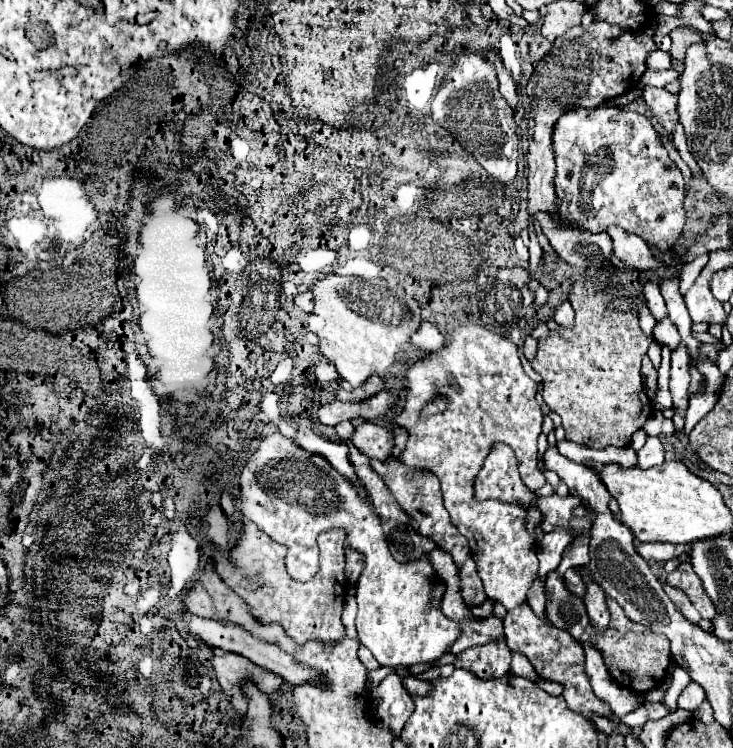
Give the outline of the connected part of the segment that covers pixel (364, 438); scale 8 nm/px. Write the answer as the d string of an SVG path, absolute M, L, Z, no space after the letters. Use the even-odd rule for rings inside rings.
M364 422L360 426L354 428L352 434L352 444L366 454L368 458L376 458L380 462L388 462L390 452L392 452L392 442L390 442L390 434L386 432L384 426L378 424L370 424Z

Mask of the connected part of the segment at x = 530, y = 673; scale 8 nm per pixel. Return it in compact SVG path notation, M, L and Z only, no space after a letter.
M512 652L512 674L516 676L524 676L524 678L530 678L530 680L538 680L538 674L534 672L532 664L520 654L520 652Z

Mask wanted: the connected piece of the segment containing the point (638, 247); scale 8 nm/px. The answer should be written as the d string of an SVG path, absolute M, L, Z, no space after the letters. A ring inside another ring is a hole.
M620 226L606 228L606 234L612 238L614 256L620 258L628 268L636 268L636 270L662 268L662 270L666 270L664 264L656 264L648 244L640 236L634 236Z

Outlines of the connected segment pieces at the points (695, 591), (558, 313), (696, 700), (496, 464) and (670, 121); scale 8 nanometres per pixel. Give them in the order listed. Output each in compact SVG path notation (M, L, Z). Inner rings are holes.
M682 562L674 572L670 572L666 582L682 590L702 618L714 618L714 604L710 604L710 598L706 596L706 592L702 592L702 582L698 580L696 572L690 568L688 562Z
M564 300L560 306L556 306L556 310L552 312L552 320L560 326L570 326L574 322L574 310L568 304L568 300Z
M690 682L690 684L686 686L686 690L684 690L684 692L680 694L680 698L678 698L678 708L688 710L688 712L694 712L694 710L702 704L704 698L706 698L704 690L702 690L696 682Z
M498 444L496 448L492 448L492 452L488 454L484 468L480 470L476 484L474 484L474 492L478 500L502 500L502 502L520 502L524 506L534 502L534 494L530 490L524 488L520 476L518 476L518 468L516 468L516 460L514 460L514 452L510 452L510 448Z
M646 86L642 98L646 100L648 108L658 118L658 122L668 132L672 132L674 124L678 122L677 95L671 94L664 88L650 88L650 86Z

